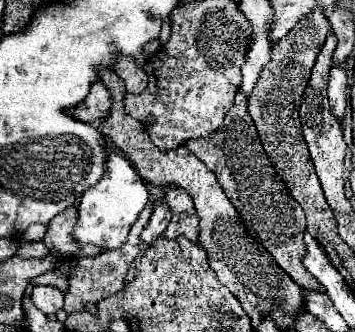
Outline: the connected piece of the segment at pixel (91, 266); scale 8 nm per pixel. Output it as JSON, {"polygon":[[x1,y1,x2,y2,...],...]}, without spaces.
{"polygon":[[147,202,145,210,139,214,137,222,133,224,133,230,129,230,129,238,125,240,125,246,121,246,117,250,101,252,95,258,75,258,73,260,73,270,71,270,71,276,69,276,69,288,65,292,65,308,63,308,63,310,67,310,67,314,81,312,81,310,85,310,87,304,97,304,99,300,119,292,125,286,127,270,139,254,139,234,147,226,147,222,151,218,151,212,153,212,153,206,155,206,153,202]]}

